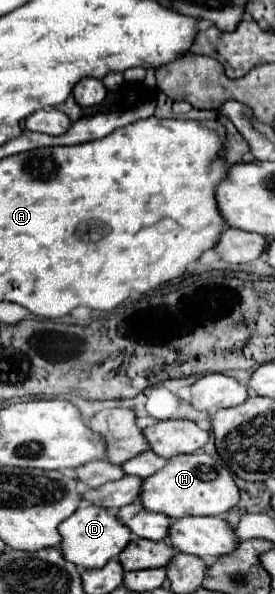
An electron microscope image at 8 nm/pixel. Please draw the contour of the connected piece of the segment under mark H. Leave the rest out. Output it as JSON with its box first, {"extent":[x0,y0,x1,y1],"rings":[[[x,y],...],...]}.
{"extent":[141,452,239,518],"rings":[[[203,452],[173,456],[165,468],[149,476],[141,484],[141,506],[149,512],[161,512],[169,518],[183,516],[223,516],[239,502],[239,488],[233,482],[233,474],[221,460],[215,460]]]}

